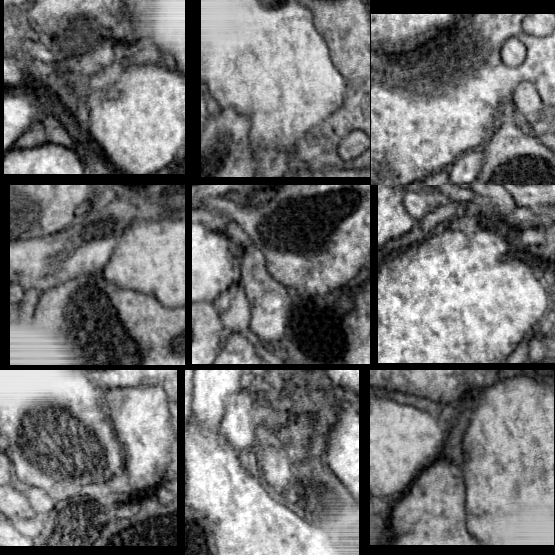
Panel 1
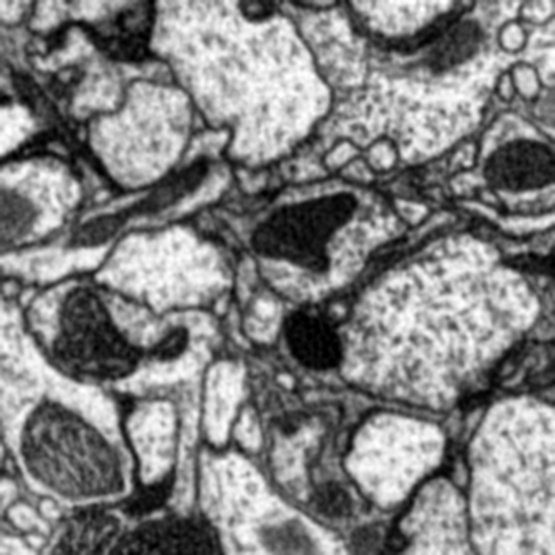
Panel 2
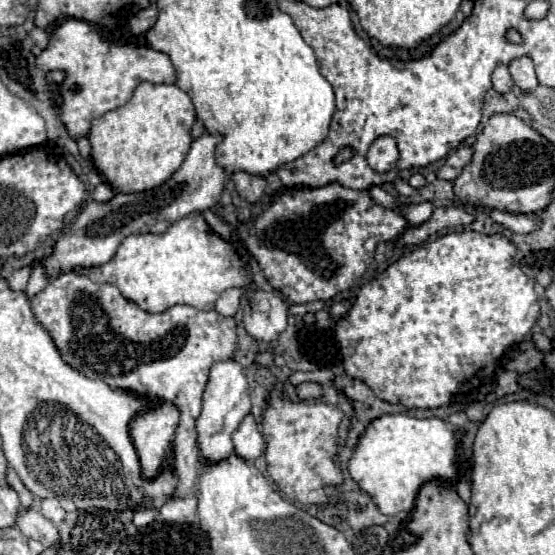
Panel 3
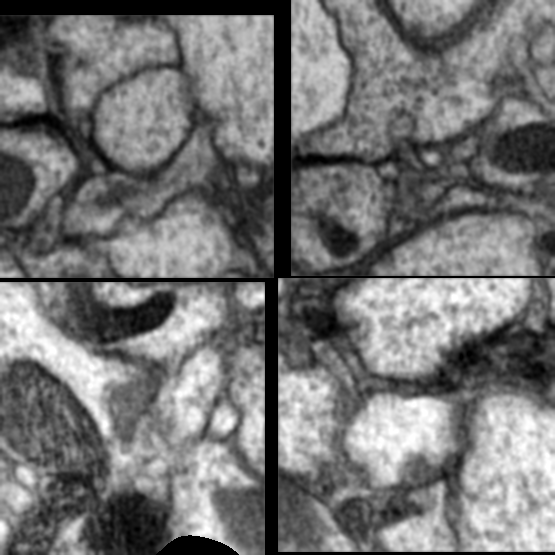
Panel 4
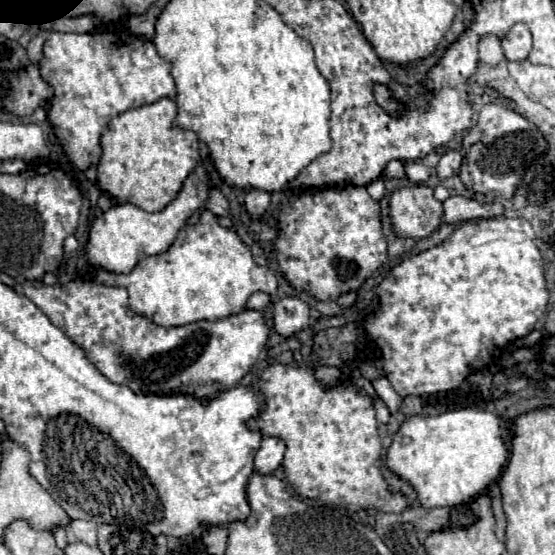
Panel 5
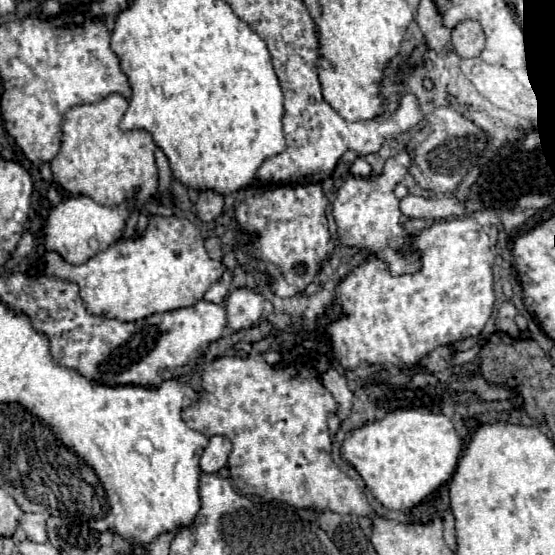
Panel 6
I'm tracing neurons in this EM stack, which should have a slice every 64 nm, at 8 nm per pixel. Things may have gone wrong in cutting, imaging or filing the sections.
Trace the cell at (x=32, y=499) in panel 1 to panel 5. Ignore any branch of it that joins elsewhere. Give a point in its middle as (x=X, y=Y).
(x=84, y=531)

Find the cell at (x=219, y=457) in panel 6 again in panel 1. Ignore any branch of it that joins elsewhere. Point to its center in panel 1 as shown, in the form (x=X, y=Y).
(x=237, y=426)

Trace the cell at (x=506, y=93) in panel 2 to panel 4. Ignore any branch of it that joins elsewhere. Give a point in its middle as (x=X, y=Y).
(x=520, y=49)

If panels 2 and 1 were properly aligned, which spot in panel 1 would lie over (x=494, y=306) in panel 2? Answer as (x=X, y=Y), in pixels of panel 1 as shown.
(x=501, y=298)

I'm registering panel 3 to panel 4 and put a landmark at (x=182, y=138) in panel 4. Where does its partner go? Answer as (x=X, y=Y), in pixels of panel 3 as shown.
(x=182, y=157)

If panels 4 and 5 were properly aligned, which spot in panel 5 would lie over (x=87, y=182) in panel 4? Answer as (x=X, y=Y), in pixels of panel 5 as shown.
(x=98, y=221)

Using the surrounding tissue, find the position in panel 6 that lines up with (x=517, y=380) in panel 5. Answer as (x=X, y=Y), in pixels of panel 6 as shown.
(x=466, y=381)

